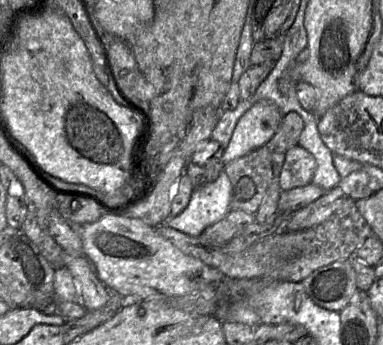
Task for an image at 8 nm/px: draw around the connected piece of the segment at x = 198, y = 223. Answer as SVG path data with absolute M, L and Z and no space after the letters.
M222 170L217 179L200 188L194 188L187 207L176 217L161 224L188 234L199 236L204 229L221 221L230 212L231 183Z

